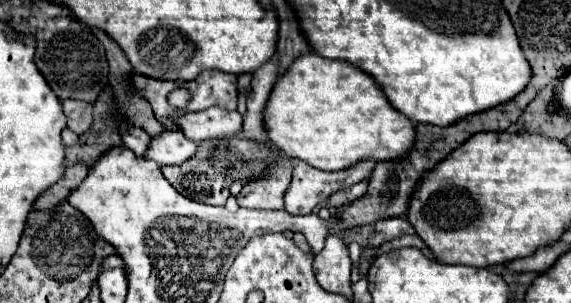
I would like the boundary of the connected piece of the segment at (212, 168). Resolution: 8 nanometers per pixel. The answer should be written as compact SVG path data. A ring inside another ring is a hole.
M233 136L233 138L213 138L213 140L203 140L197 144L199 150L195 156L185 160L179 166L163 166L161 172L169 180L169 184L185 194L187 198L195 202L205 202L213 206L223 206L225 200L229 198L229 188L233 184L231 174L243 174L243 186L249 184L253 178L261 178L267 168L267 160L271 156L271 146L269 144L259 144L249 138ZM229 172L229 176L225 174Z

